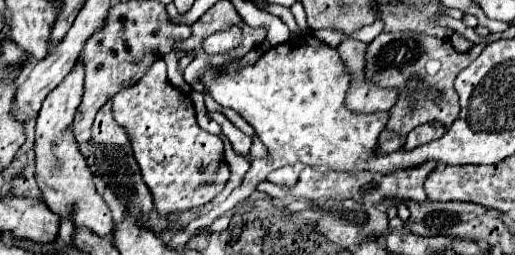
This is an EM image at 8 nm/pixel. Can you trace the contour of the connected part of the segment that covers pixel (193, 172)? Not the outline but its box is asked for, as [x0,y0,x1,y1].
[113,59,229,215]

